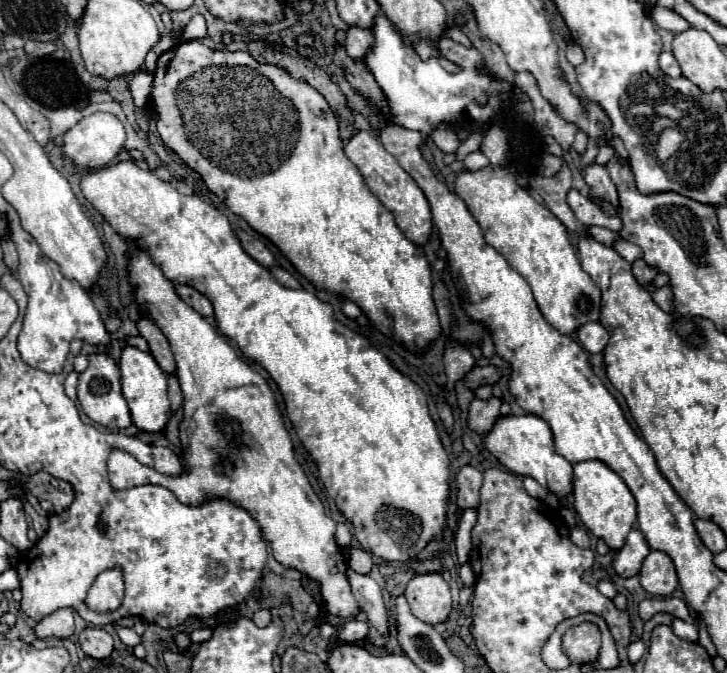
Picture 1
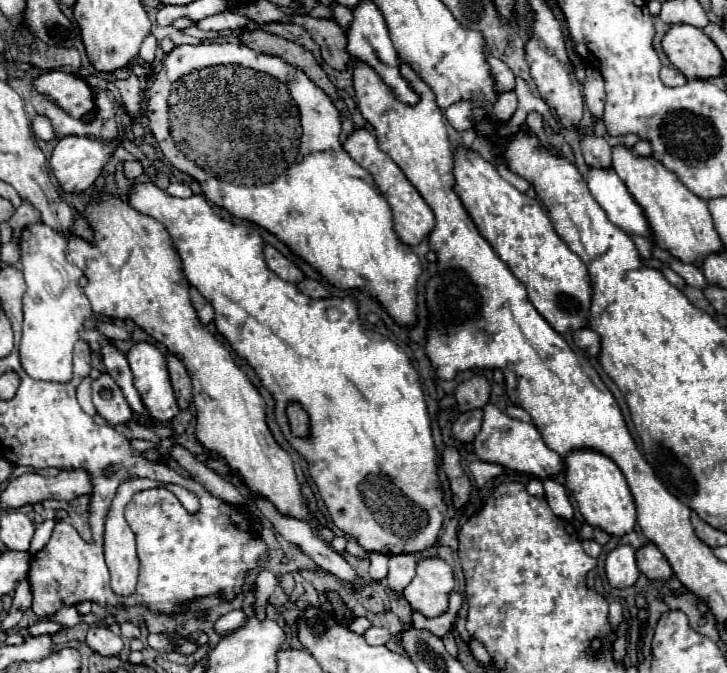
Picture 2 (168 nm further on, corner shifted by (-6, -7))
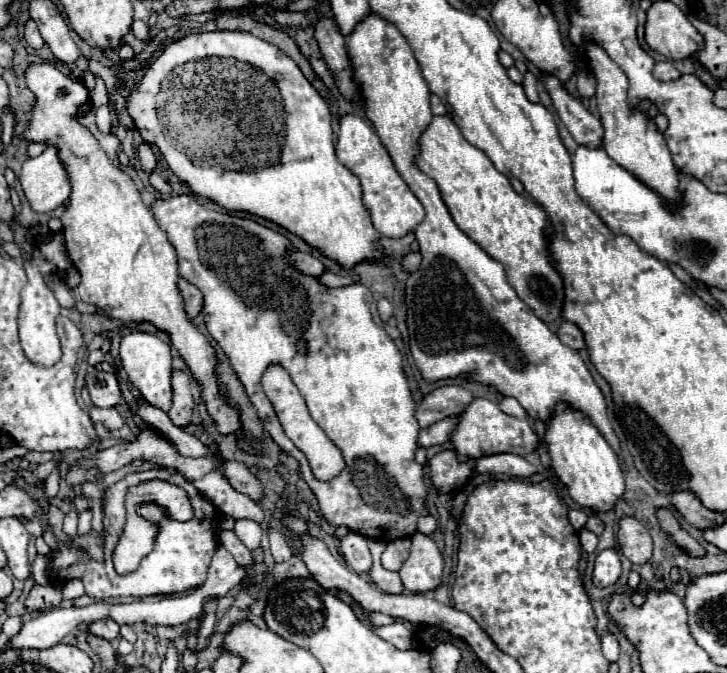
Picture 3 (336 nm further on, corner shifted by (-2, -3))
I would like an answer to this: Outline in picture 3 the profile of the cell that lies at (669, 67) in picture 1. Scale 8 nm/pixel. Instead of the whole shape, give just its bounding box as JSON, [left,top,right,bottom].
[653,62,681,82]

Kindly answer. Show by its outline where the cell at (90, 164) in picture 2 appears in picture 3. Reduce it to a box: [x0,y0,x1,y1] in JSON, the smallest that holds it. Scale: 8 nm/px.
[19,146,71,214]

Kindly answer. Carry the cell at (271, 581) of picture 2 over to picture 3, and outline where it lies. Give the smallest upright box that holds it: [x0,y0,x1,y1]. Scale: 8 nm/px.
[233,518,263,548]

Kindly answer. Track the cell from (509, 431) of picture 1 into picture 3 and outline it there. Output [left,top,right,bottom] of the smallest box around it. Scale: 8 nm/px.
[451,398,537,458]

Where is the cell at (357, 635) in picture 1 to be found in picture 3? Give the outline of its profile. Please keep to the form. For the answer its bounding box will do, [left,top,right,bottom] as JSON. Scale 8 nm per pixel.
[375,620,413,650]

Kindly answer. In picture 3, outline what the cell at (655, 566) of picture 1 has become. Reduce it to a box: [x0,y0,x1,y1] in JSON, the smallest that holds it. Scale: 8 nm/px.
[617,516,653,564]

